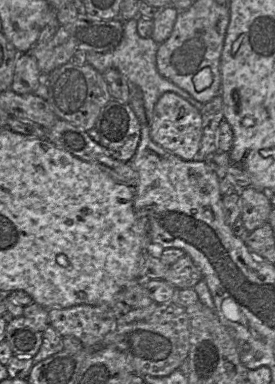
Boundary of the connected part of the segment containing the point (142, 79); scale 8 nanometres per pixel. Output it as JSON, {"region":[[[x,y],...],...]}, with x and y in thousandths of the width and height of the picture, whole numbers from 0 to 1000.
{"region":[[[495,47],[447,60],[447,94],[436,112],[404,133],[382,138],[316,135],[313,164],[375,193],[389,180],[425,180],[451,195],[465,216],[498,221],[520,245],[520,268],[535,318],[549,320],[567,266],[600,240],[633,240],[676,258],[691,271],[731,286],[738,268],[709,260],[684,240],[658,232],[607,203],[582,195],[567,174],[567,141],[578,115],[549,99],[516,99],[498,83]]]}

